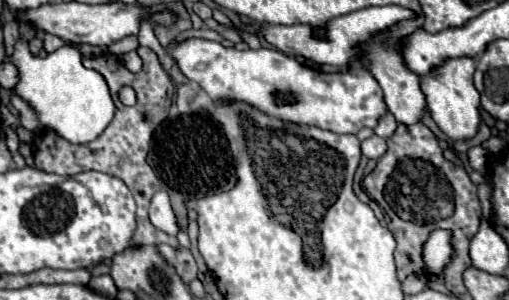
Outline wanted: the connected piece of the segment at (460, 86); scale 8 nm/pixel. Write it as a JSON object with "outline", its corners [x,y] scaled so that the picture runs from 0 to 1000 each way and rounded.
{"outline":[[[906,190],[906,197],[882,197],[870,223],[859,223],[839,257],[827,257],[827,297],[839,323],[839,363],[862,430],[890,470],[914,470],[929,463],[941,437],[941,303],[929,283],[929,197]]]}

